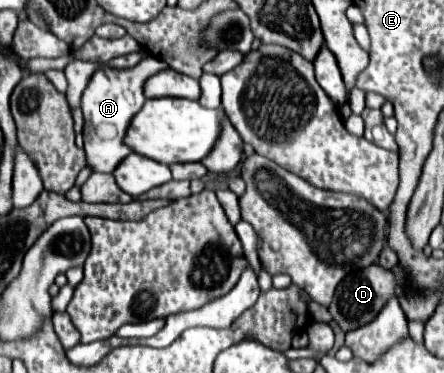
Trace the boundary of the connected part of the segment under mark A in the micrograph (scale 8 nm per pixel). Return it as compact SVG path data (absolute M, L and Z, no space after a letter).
M144 56L134 68L120 70L100 66L92 74L80 100L80 108L84 112L84 152L86 152L86 164L92 168L92 172L114 172L114 168L122 162L122 158L130 154L130 148L126 148L122 138L126 134L132 116L146 102L142 86L152 74L166 68L168 68L166 62L154 56Z

